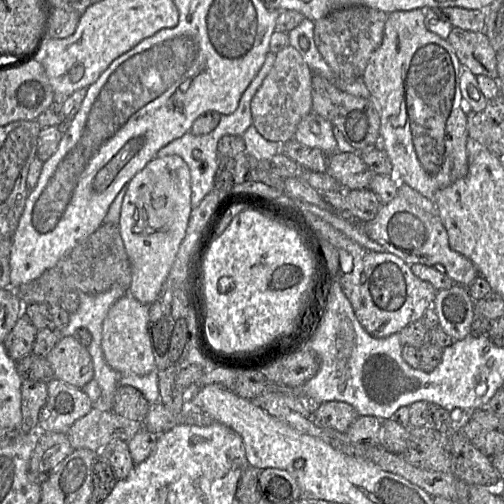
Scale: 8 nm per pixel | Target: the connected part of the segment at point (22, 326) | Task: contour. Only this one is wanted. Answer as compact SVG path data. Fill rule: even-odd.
M22 313L3 342L8 355L13 360L18 361L30 354L37 332L38 329L29 317Z

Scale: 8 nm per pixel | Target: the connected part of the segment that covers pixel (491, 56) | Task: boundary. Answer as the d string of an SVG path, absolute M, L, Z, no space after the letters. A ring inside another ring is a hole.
M453 27L447 42L455 51L462 66L475 76L485 75L497 80L497 53L484 32L472 32Z

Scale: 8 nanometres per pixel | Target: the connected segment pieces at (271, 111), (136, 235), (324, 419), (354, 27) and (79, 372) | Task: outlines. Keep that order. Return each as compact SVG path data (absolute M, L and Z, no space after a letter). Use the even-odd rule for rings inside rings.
M292 46L276 53L273 67L251 100L252 124L266 140L284 144L294 139L298 124L312 111L312 75L307 63Z
M178 155L155 157L127 186L119 231L131 265L128 293L140 303L151 305L160 294L185 237L192 210L190 170Z
M339 401L323 402L314 408L314 422L318 426L345 433L359 416L349 404Z
M365 5L342 7L314 21L314 42L323 59L341 79L362 78L372 54L381 45L388 13Z
M62 336L45 358L55 378L70 385L82 388L94 379L89 351L73 336Z

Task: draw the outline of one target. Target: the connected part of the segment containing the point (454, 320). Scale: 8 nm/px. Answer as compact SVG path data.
M459 284L436 291L432 306L439 326L454 341L462 340L471 334L471 323L475 315L474 302L468 288Z

